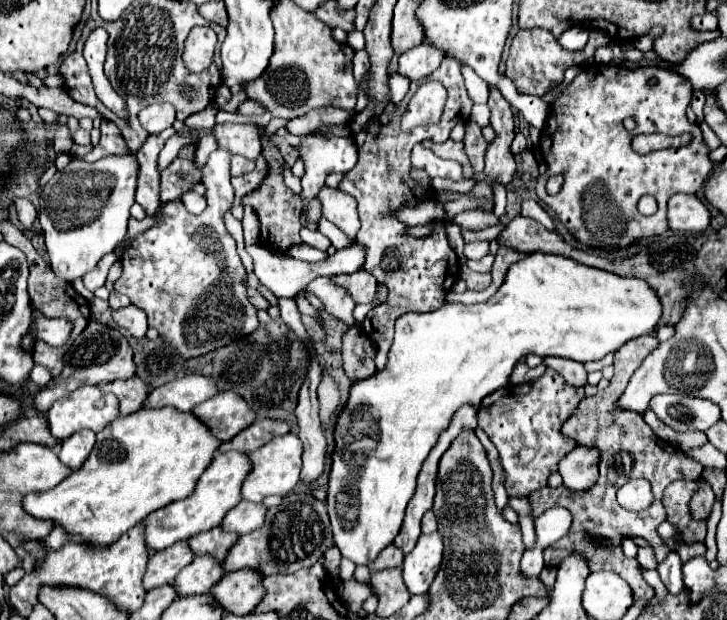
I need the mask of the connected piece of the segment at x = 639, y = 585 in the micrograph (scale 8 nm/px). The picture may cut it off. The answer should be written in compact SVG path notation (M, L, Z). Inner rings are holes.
M649 333L649 335L637 337L633 341L627 341L627 345L623 345L623 349L619 349L615 353L615 363L613 363L615 377L611 379L609 387L599 391L593 397L583 397L579 403L579 409L575 409L575 413L567 419L567 423L563 423L563 433L569 435L571 439L575 439L577 445L599 449L601 459L599 459L597 483L587 491L571 491L563 485L555 487L555 489L543 487L543 489L531 493L531 497L529 497L535 517L539 513L547 511L549 507L555 507L555 505L569 509L569 513L573 515L573 523L571 523L569 533L563 539L559 539L553 547L545 549L545 563L561 563L561 559L571 555L571 553L585 553L593 571L615 571L615 573L619 573L631 585L635 601L639 601L639 599L649 601L653 597L653 589L641 577L639 563L635 559L627 559L623 555L619 541L626 538L643 537L649 543L653 543L653 549L657 551L659 557L663 557L663 553L667 555L669 547L665 547L661 537L657 535L657 525L661 521L665 521L665 517L667 517L665 507L661 505L663 491L675 479L697 479L704 469L702 465L689 459L679 447L659 439L651 431L651 427L643 421L641 413L623 411L617 407L617 401L623 395L631 375L639 369L639 365L655 349L655 345L659 345L657 333ZM629 479L647 479L653 487L655 499L641 513L625 511L615 499L617 489Z

